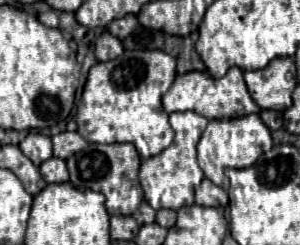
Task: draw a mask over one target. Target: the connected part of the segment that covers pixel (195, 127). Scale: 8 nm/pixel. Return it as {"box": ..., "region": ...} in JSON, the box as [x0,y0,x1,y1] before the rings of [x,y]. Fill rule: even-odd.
{"box":[139,112,207,210],"region":[[[173,112],[171,116],[171,126],[175,130],[175,140],[169,148],[165,148],[161,154],[151,156],[141,162],[139,170],[139,182],[145,194],[145,200],[155,208],[171,208],[179,210],[183,206],[193,204],[193,194],[195,188],[203,180],[203,170],[197,164],[197,142],[207,126],[207,118],[203,118],[197,112]]]}

